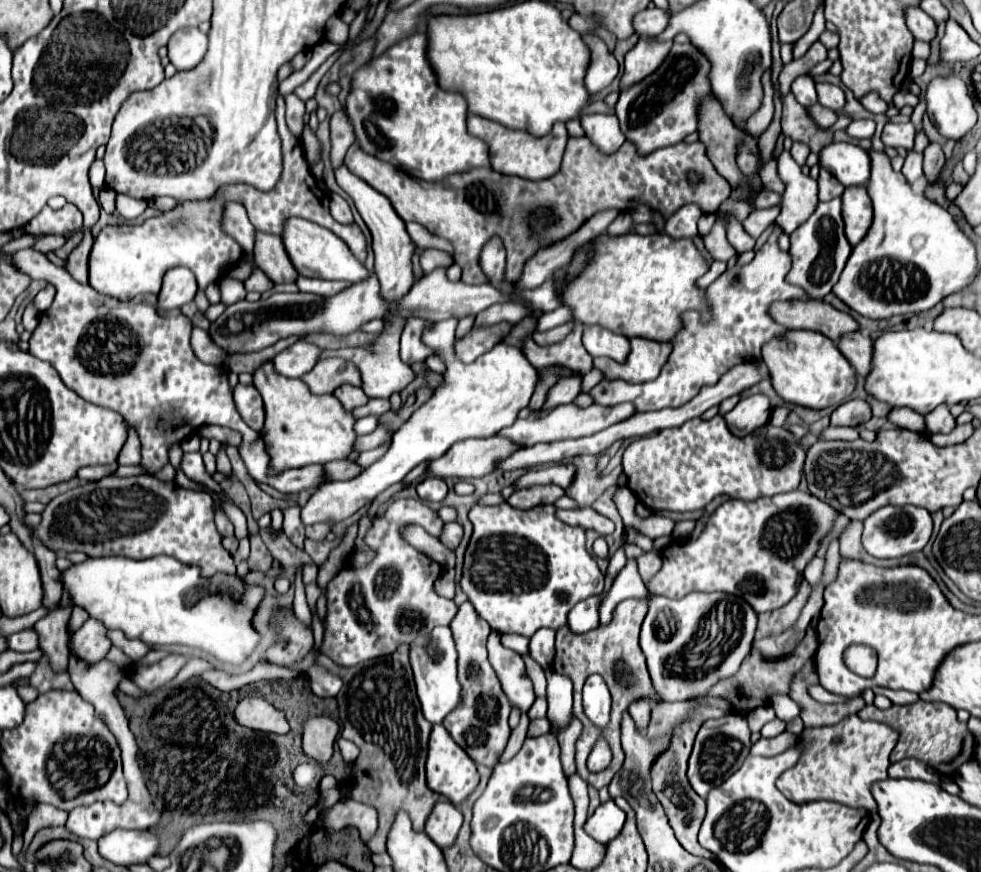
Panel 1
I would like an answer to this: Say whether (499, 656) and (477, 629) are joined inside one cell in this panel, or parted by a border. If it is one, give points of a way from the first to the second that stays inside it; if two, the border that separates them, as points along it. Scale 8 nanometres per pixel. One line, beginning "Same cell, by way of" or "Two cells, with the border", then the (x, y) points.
Two cells, with the border (493, 631), (487, 641), (489, 661), (492, 668), (496, 671), (502, 685), (502, 690), (512, 707)

